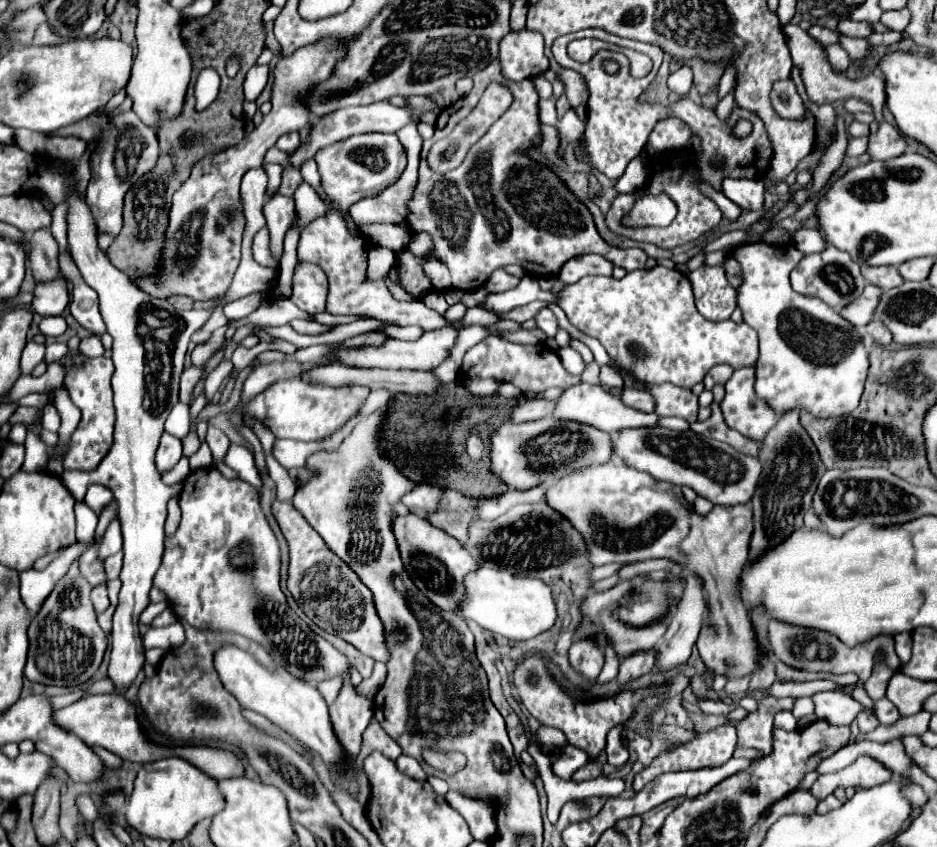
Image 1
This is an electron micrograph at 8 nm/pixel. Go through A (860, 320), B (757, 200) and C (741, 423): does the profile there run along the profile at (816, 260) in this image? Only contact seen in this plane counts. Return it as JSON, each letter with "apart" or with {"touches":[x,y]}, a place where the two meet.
{"A":{"touches":[854,298]},"B":"apart","C":"apart"}

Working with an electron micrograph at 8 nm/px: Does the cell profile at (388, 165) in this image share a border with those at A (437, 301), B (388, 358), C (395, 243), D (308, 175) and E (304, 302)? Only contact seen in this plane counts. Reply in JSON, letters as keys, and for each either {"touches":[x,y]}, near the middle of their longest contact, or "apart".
{"A":{"touches":[431,308]},"B":{"touches":[436,328]},"C":{"touches":[366,237]},"D":{"touches":[319,179]},"E":{"touches":[326,277]}}

